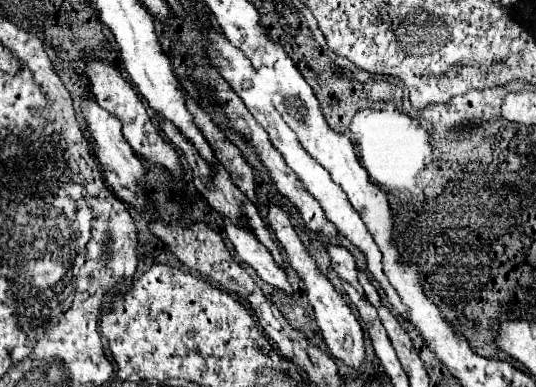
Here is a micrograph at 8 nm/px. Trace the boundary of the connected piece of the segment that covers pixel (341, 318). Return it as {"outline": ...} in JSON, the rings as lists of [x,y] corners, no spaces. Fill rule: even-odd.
{"outline":[[[268,201],[266,207],[268,207],[268,223],[274,229],[276,239],[280,241],[280,245],[288,253],[288,265],[298,273],[298,277],[304,283],[304,293],[306,293],[310,305],[314,307],[316,323],[320,327],[320,331],[322,331],[322,337],[324,337],[330,353],[336,359],[344,361],[348,367],[360,367],[362,361],[364,361],[364,333],[362,333],[360,321],[354,317],[352,309],[348,307],[348,303],[344,303],[342,295],[334,289],[334,285],[328,281],[328,277],[318,271],[316,261],[310,257],[310,253],[306,251],[304,243],[300,241],[300,237],[298,237],[294,225],[292,225],[288,213],[282,207],[278,207],[276,203],[272,203],[272,201]]]}

